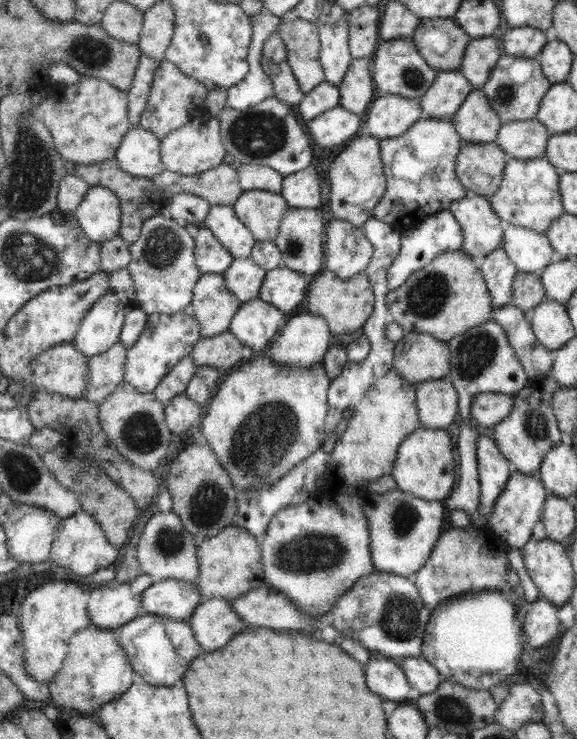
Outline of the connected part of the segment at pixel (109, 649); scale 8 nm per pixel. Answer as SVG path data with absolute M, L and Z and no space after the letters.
M90 624L71 638L62 668L48 684L50 698L57 707L68 706L80 712L94 712L126 692L134 683L136 673L116 640L116 632Z

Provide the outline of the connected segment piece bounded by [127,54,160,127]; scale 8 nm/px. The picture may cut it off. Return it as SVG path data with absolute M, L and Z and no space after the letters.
M141 54L140 56L134 80L127 91L128 120L130 120L132 127L138 126L141 114L146 108L148 93L150 93L154 71L156 71L158 63L160 61L154 60L154 58L148 58L146 54Z

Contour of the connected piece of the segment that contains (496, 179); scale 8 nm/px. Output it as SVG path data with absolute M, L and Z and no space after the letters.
M462 140L455 174L458 182L480 196L492 197L498 190L508 156L493 143L468 143Z

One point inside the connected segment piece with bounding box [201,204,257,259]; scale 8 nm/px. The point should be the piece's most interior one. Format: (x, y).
(222, 221)

